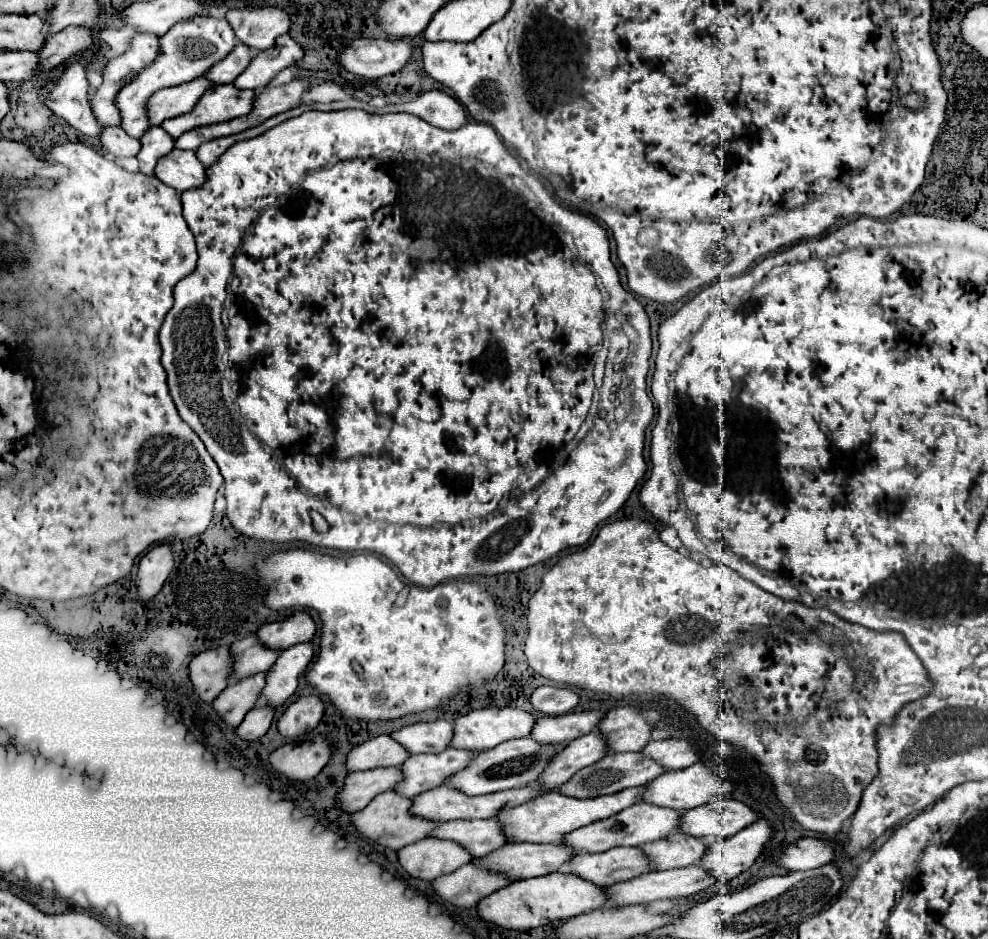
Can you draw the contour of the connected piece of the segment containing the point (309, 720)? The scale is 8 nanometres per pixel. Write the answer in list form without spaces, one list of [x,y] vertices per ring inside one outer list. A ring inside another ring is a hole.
[[[318,695],[298,697],[278,719],[278,731],[290,739],[304,737],[320,723],[322,715],[324,715],[324,703]]]

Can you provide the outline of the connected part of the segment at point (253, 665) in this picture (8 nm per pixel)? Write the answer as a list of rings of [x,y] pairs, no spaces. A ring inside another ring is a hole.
[[[256,633],[236,641],[232,645],[232,651],[236,655],[234,679],[242,679],[242,677],[256,675],[260,671],[268,671],[280,655],[278,649],[268,649],[266,645],[260,645],[260,639],[256,637]]]

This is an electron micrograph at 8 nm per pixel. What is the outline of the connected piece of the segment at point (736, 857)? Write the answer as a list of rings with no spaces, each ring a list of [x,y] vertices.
[[[760,819],[732,837],[718,839],[702,857],[700,865],[710,869],[720,879],[734,879],[752,867],[758,857],[766,855],[766,845],[770,843],[772,835],[772,823]]]

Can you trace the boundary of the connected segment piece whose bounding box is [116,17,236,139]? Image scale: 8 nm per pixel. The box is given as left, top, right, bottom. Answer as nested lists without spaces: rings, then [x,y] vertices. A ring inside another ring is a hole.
[[[196,17],[192,21],[174,25],[166,35],[162,35],[160,45],[162,45],[160,49],[162,53],[158,55],[158,59],[152,65],[148,65],[140,73],[140,77],[136,77],[130,85],[126,85],[116,97],[116,105],[120,107],[120,113],[122,113],[122,129],[136,139],[140,139],[150,129],[146,101],[152,97],[152,93],[172,85],[182,85],[186,81],[200,77],[208,69],[212,69],[212,65],[222,61],[234,49],[236,35],[232,33],[232,27],[228,25],[226,19]]]

